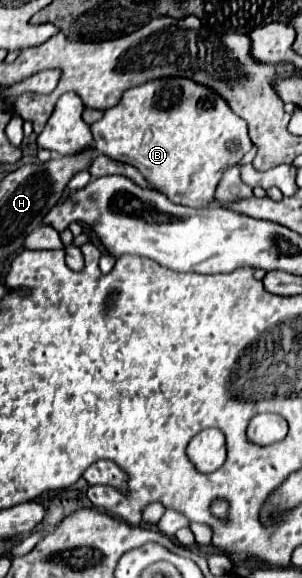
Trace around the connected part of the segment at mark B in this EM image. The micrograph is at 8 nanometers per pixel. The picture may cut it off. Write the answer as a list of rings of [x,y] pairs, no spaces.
[[[157,78],[129,88],[123,92],[117,106],[105,110],[103,118],[91,124],[91,132],[95,138],[95,150],[99,154],[105,154],[117,162],[133,164],[171,202],[193,208],[207,206],[211,202],[221,174],[229,166],[239,164],[239,160],[253,146],[247,136],[247,124],[231,112],[227,102],[215,94],[213,88],[189,78]]]

